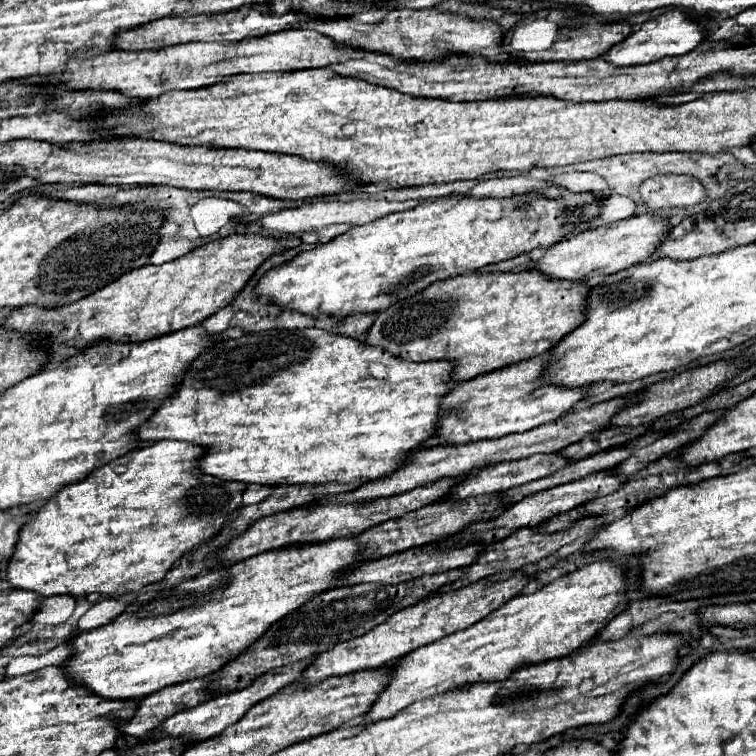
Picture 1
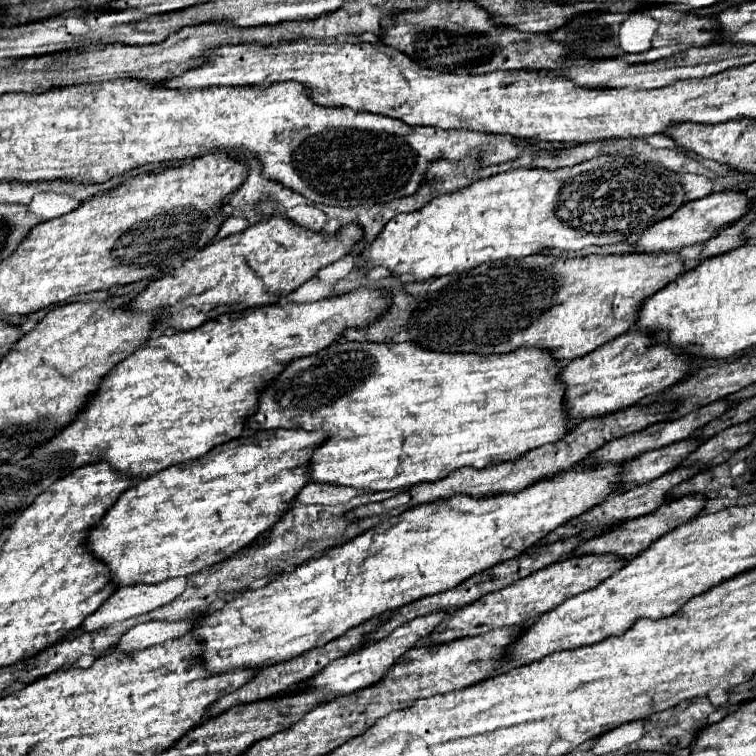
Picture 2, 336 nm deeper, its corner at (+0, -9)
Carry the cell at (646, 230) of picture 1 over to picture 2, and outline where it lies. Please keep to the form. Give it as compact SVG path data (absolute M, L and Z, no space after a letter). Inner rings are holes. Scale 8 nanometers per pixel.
M721 191L721 193L711 193L711 195L707 195L703 199L697 199L697 201L687 201L671 217L651 225L637 239L637 243L633 247L633 253L657 255L657 253L681 251L681 249L691 247L691 245L701 245L707 239L711 239L717 229L721 229L721 227L737 221L741 215L745 215L747 213L747 205L749 205L749 199L743 197L737 191Z

